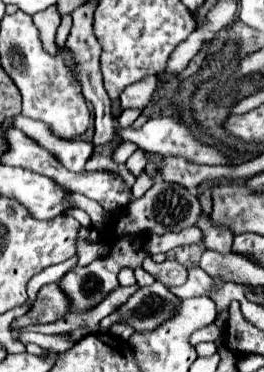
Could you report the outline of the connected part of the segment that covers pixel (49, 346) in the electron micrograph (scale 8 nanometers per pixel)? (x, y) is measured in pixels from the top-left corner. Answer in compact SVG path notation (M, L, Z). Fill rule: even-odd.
M23 331L19 338L24 345L34 343L45 350L53 350L59 353L69 350L74 345L74 342L65 334L45 335Z

